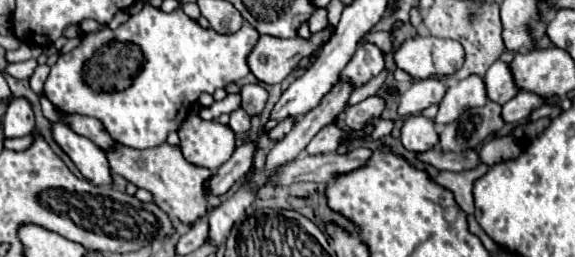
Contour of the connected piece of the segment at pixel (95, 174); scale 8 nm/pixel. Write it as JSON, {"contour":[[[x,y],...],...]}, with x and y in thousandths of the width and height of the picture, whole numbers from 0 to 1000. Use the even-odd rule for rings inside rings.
{"contour":[[[110,479],[92,486],[92,533],[155,712],[162,720],[197,712],[197,673],[193,650],[186,642],[186,603],[162,549],[134,525]]]}

